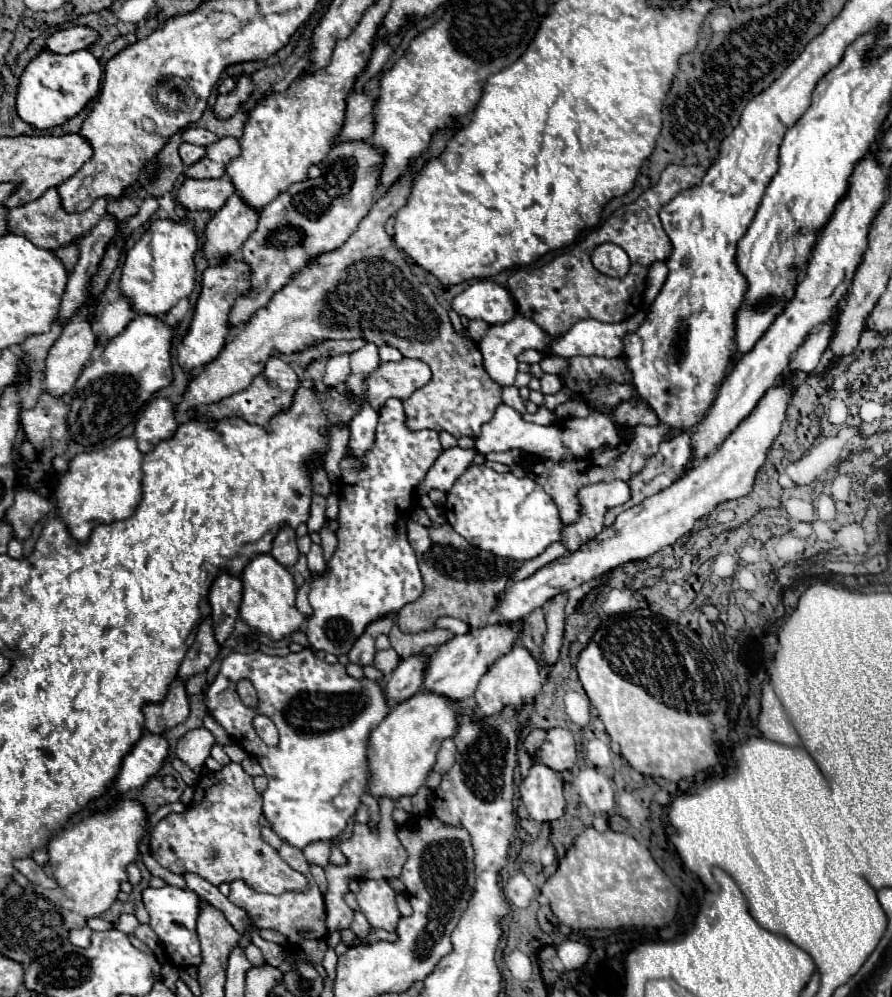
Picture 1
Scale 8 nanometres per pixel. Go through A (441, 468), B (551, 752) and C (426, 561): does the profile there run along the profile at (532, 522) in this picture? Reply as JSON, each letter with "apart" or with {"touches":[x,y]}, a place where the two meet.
{"A":{"touches":[459,476]},"B":"apart","C":{"touches":[478,546]}}

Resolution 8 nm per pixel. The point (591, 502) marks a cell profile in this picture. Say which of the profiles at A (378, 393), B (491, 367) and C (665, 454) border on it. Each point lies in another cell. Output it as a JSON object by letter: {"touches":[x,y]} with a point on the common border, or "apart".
{"A":"apart","B":"apart","C":{"touches":[619,505]}}

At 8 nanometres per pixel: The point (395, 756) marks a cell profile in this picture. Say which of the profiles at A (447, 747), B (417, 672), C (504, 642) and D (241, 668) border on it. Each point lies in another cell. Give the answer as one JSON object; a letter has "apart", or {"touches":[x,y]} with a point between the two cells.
{"A":{"touches":[438,750]},"B":{"touches":[406,700]},"C":{"touches":[441,696]},"D":{"touches":[366,750]}}

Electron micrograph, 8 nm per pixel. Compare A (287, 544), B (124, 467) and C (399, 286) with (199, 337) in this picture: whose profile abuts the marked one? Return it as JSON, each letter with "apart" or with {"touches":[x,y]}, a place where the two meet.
{"A":"apart","B":"apart","C":{"touches":[217,355]}}

